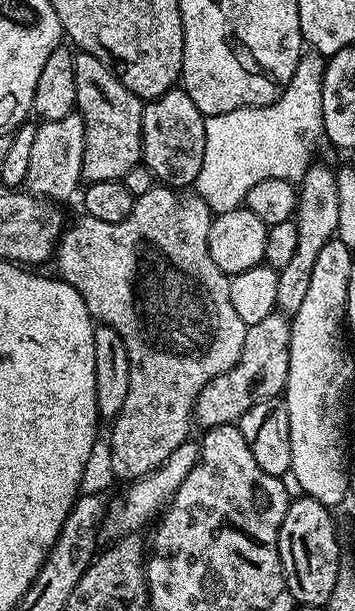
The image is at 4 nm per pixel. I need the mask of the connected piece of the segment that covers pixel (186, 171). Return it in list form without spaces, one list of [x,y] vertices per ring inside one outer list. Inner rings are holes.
[[[180,85],[171,87],[162,97],[144,103],[140,154],[143,166],[150,169],[153,180],[173,189],[188,189],[195,184],[206,153],[205,118]]]

